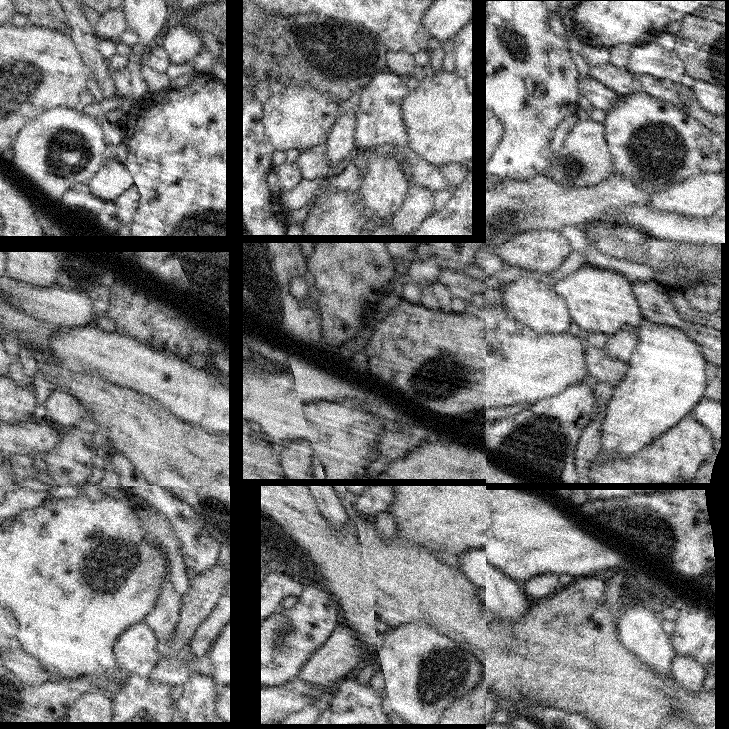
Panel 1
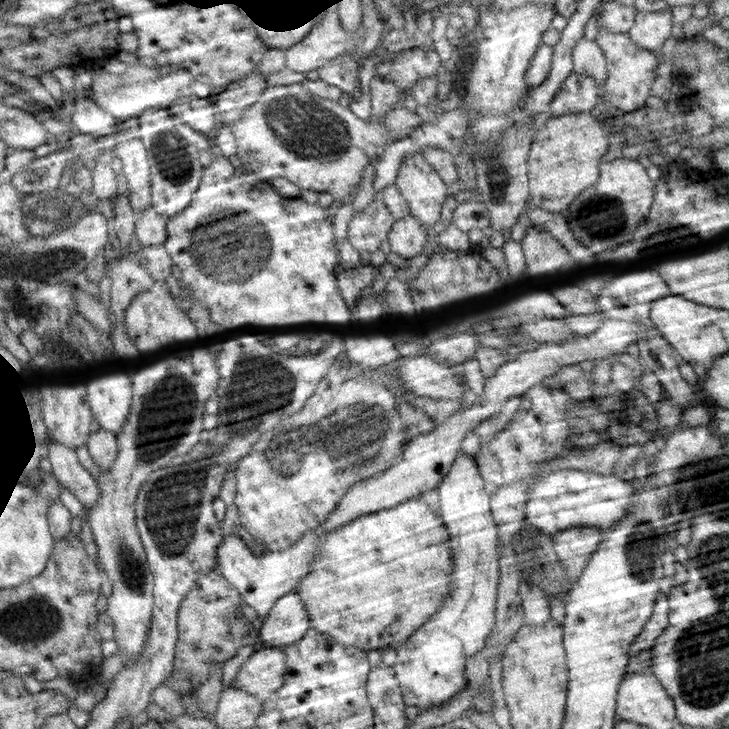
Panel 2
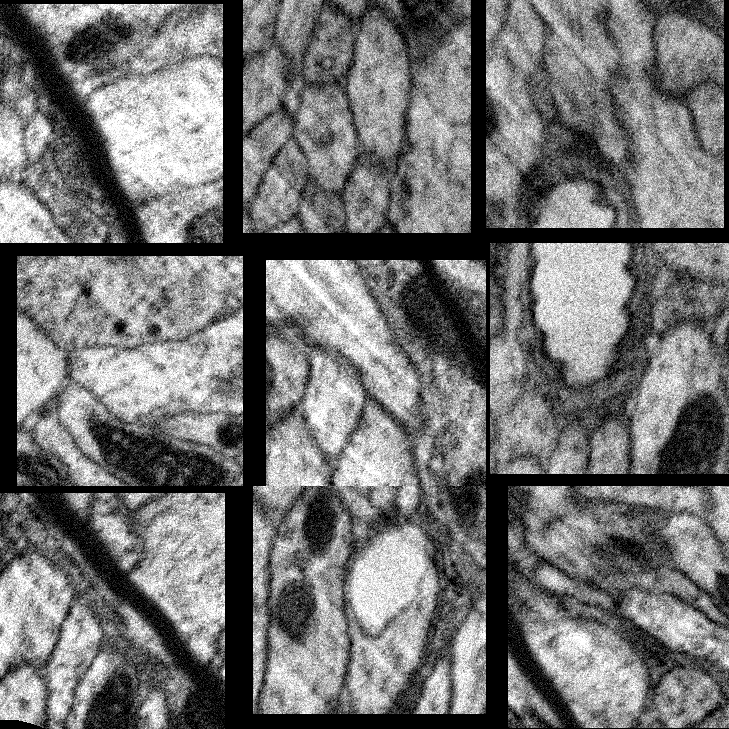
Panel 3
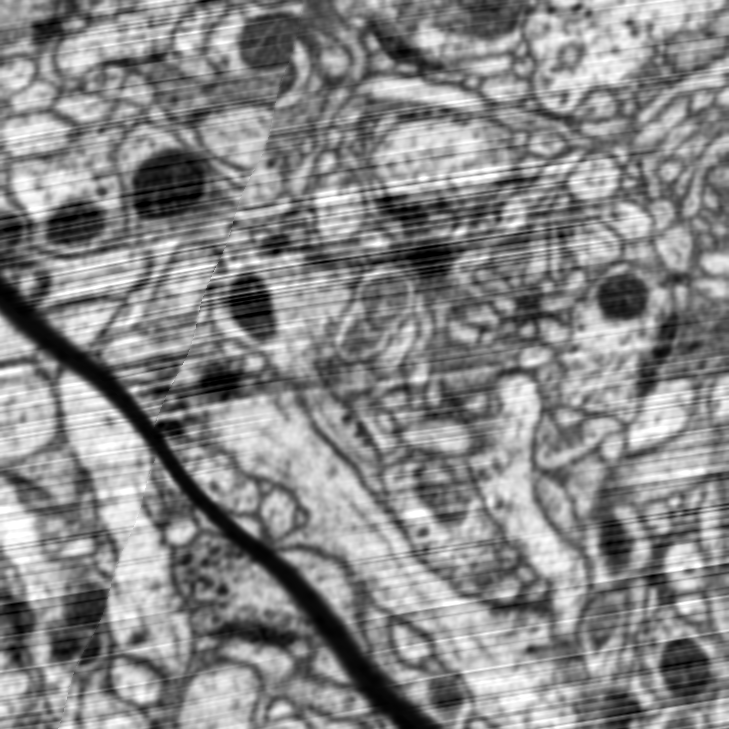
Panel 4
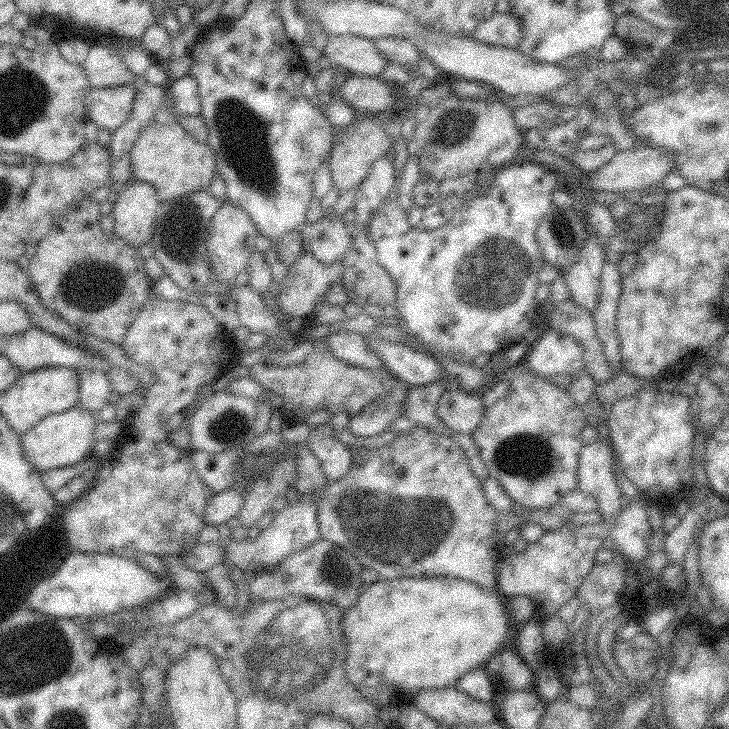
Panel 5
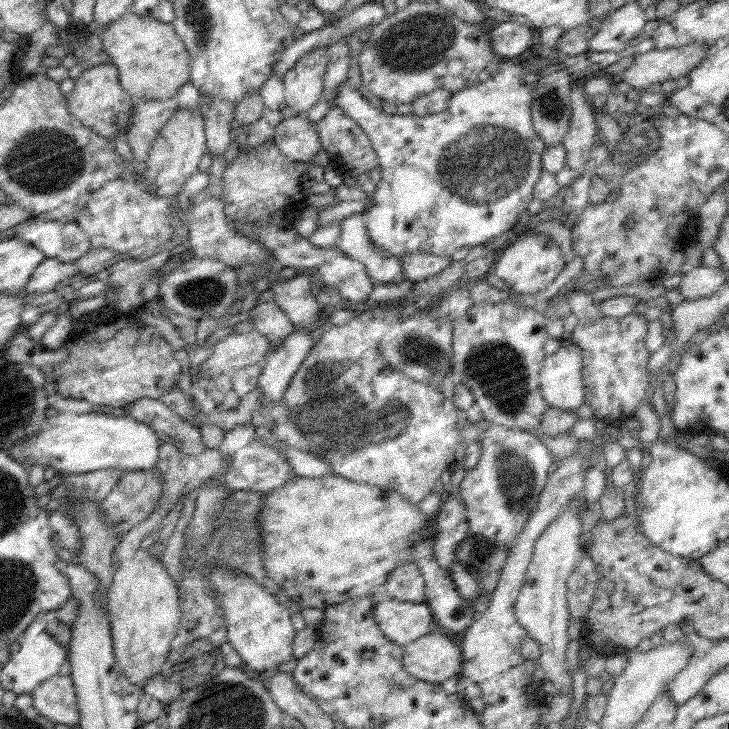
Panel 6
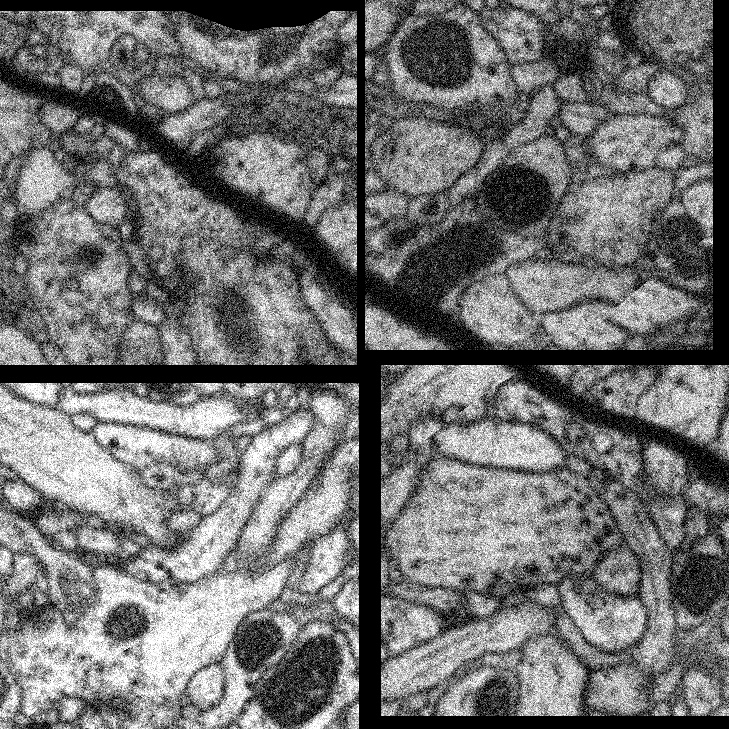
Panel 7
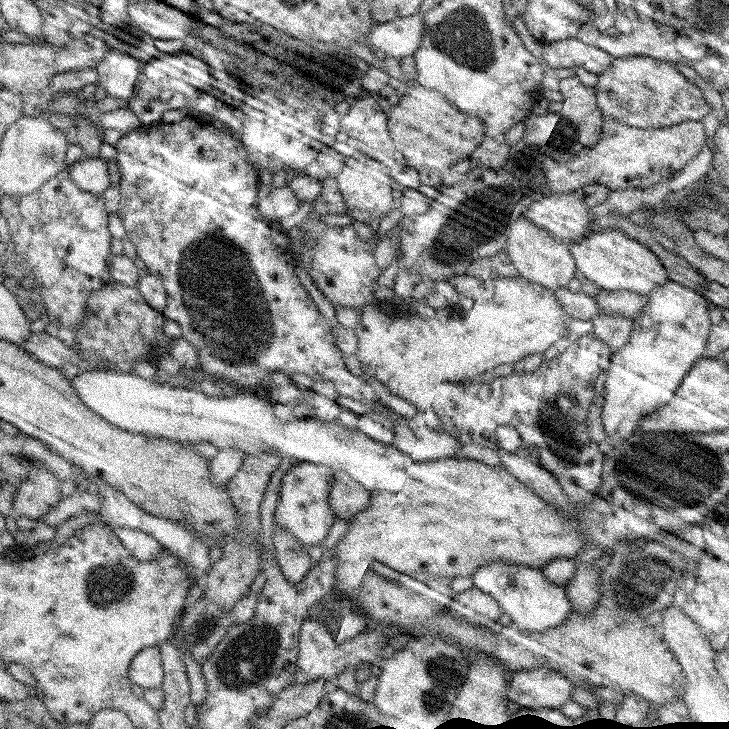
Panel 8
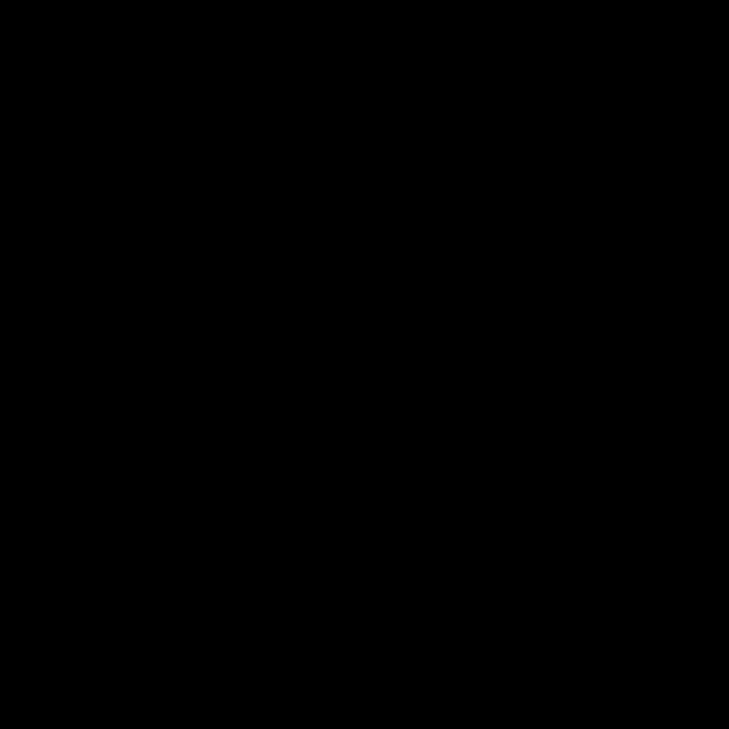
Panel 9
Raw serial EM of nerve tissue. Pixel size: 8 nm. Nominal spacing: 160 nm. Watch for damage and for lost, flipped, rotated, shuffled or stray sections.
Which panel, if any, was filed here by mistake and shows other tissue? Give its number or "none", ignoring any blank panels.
3

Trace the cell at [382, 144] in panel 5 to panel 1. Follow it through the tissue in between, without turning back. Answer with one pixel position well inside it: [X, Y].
[384, 189]

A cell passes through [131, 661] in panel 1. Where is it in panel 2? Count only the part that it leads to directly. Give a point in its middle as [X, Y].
[262, 674]

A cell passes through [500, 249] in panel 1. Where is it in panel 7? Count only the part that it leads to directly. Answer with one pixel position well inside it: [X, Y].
[548, 286]

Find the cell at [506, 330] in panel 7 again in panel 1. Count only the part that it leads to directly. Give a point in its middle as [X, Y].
[539, 307]

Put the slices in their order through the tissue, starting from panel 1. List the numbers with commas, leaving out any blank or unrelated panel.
1, 8, 7, 4, 2, 6, 5

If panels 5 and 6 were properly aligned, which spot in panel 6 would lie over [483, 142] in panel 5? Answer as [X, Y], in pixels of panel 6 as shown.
[451, 52]

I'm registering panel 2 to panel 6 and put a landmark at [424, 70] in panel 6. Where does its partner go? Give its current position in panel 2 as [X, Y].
[292, 149]

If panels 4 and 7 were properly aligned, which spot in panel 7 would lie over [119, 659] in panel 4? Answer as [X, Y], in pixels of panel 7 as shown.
[647, 607]

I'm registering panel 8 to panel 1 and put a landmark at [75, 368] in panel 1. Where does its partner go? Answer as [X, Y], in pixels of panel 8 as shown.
[41, 404]

